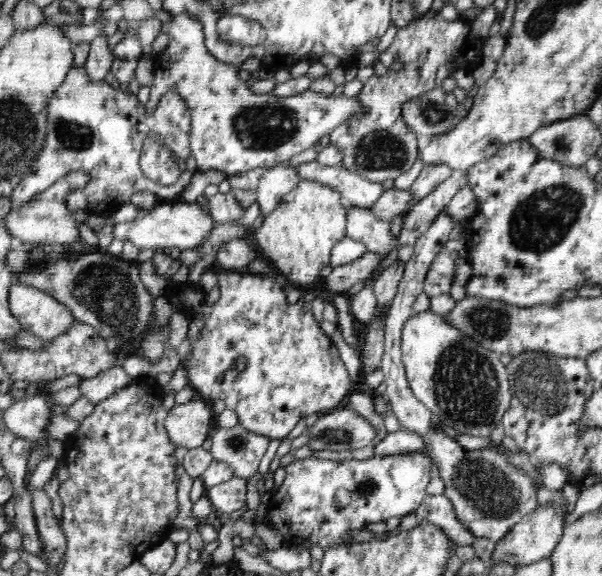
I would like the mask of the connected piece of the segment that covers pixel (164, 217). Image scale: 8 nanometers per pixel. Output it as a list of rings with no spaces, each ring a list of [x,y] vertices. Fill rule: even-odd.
[[[183,200],[174,203],[159,201],[151,209],[140,210],[133,221],[120,222],[113,227],[113,239],[127,241],[135,244],[137,248],[148,247],[151,249],[172,248],[195,249],[205,243],[209,233],[215,227],[215,220],[207,210],[207,207],[199,206],[197,202],[187,203]]]

